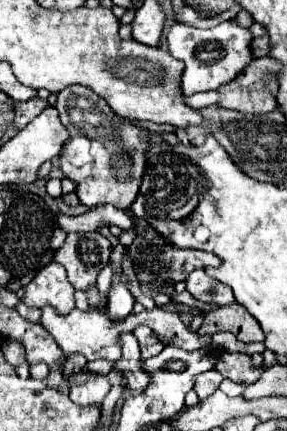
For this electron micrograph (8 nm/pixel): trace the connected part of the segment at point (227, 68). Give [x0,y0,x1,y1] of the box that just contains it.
[166,21,252,97]

